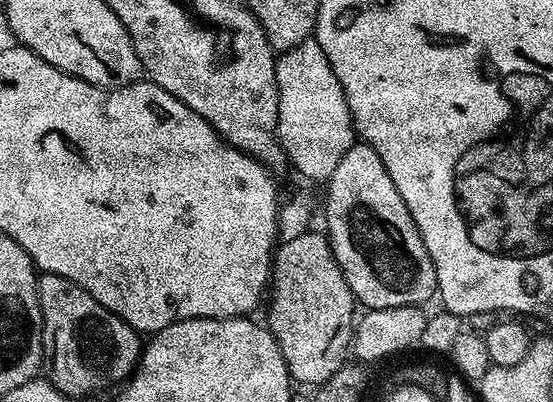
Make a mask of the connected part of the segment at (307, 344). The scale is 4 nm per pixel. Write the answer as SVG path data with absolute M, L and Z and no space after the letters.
M312 229L301 233L301 237L293 237L293 241L278 244L271 264L269 303L270 299L271 308L267 311L265 323L285 357L288 375L296 384L320 385L328 381L333 373L337 373L348 362L357 322L357 300L345 281L343 270L337 265L331 242L322 230Z

